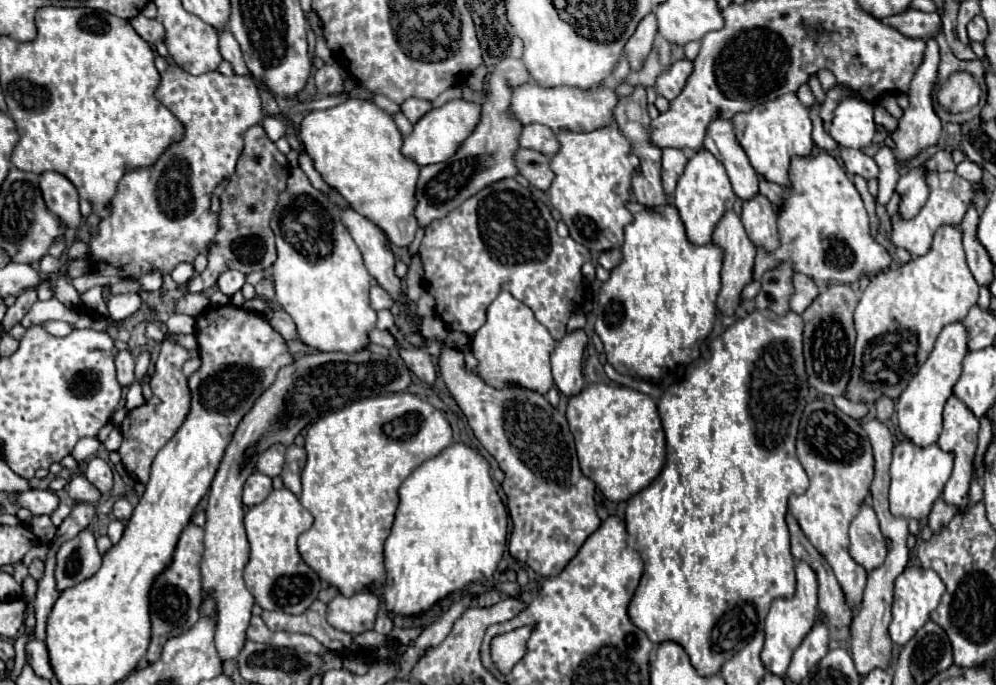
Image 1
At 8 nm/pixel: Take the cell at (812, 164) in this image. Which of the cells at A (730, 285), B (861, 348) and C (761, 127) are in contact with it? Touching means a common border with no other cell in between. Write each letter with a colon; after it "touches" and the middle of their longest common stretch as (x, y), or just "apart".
A: touches (752, 277)
B: touches (882, 273)
C: touches (789, 167)

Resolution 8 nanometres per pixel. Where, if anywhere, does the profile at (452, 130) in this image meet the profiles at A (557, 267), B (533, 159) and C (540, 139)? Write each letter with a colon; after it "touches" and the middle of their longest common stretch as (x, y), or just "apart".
A: apart
B: apart
C: apart

